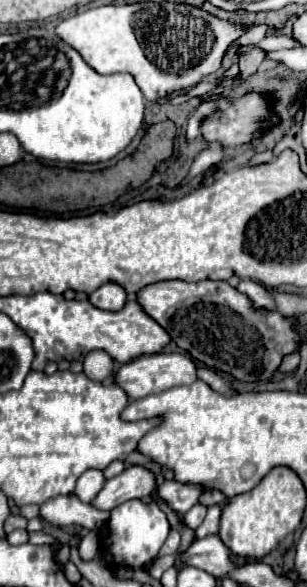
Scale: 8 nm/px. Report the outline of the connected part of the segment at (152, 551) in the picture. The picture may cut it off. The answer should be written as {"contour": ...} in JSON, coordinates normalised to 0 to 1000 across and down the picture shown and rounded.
{"contour":[[[407,853],[407,860],[388,860],[368,867],[355,884],[355,915],[336,918],[336,932],[375,949],[375,959],[414,963],[433,969],[459,969],[472,956],[498,952],[524,928],[537,925],[550,911],[550,888],[544,877],[505,860],[505,857],[466,857],[466,853]]]}

